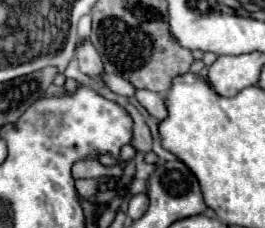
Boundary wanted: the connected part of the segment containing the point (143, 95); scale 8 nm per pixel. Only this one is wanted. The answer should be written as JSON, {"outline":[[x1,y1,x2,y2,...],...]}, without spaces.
{"outline":[[136,90,136,100,158,120,164,120,168,116,168,108,166,108,166,100,162,94,158,92,150,92,150,90]]}

